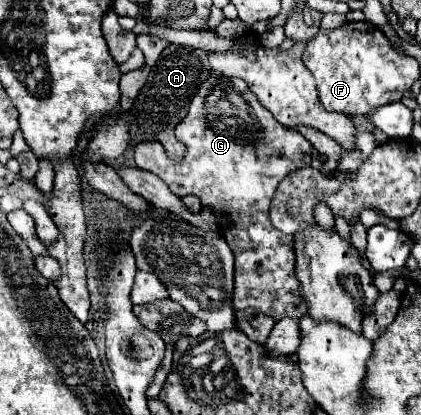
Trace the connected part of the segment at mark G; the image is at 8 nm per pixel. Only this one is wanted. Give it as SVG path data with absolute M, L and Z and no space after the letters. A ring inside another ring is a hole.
M209 75L201 83L197 95L191 99L189 113L177 125L175 135L179 137L179 141L187 145L187 153L181 163L173 165L173 161L167 157L165 149L157 141L139 143L135 147L135 163L139 169L157 173L177 197L197 195L203 205L215 211L221 225L221 233L235 257L235 293L233 293L235 309L255 307L275 321L281 321L283 317L299 319L307 315L307 303L301 297L301 285L295 277L293 237L282 235L282 243L279 243L279 231L269 221L269 205L279 181L283 181L285 175L303 169L305 167L303 159L311 159L313 155L311 143L305 141L303 135L295 133L293 129L279 125L275 117L259 103L255 93L247 89L245 81L221 75Z

